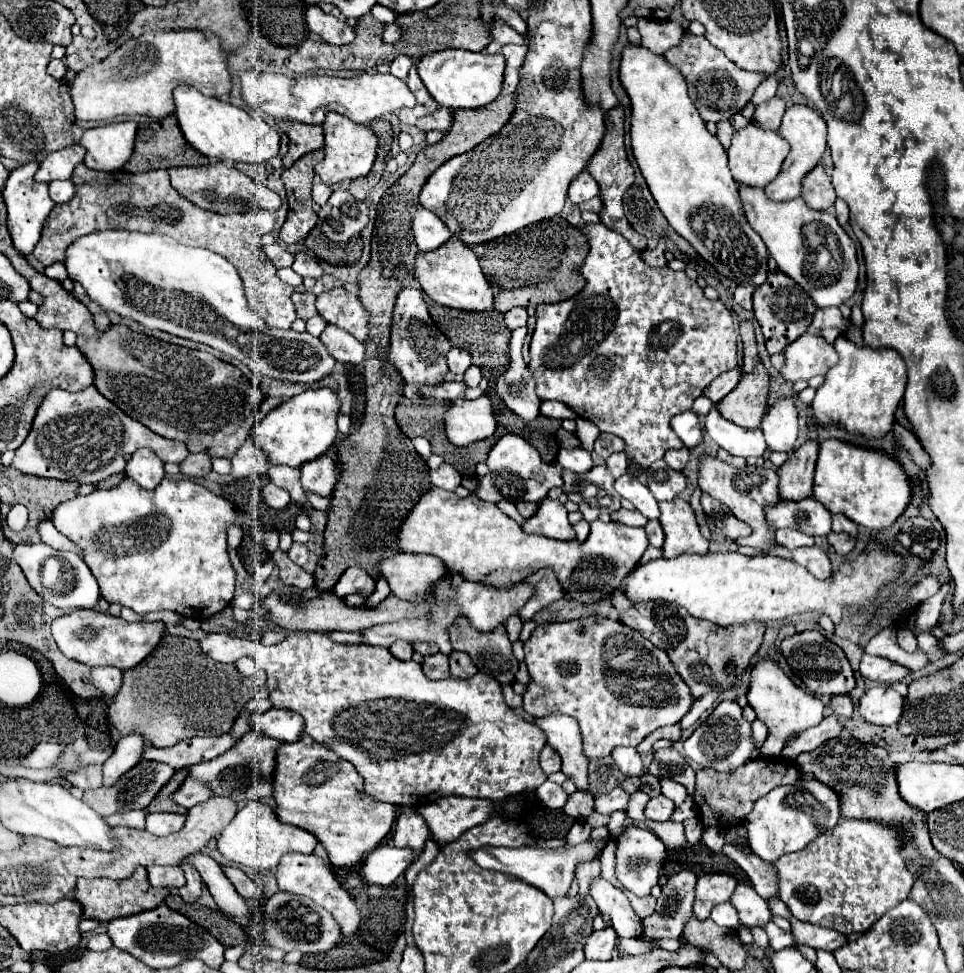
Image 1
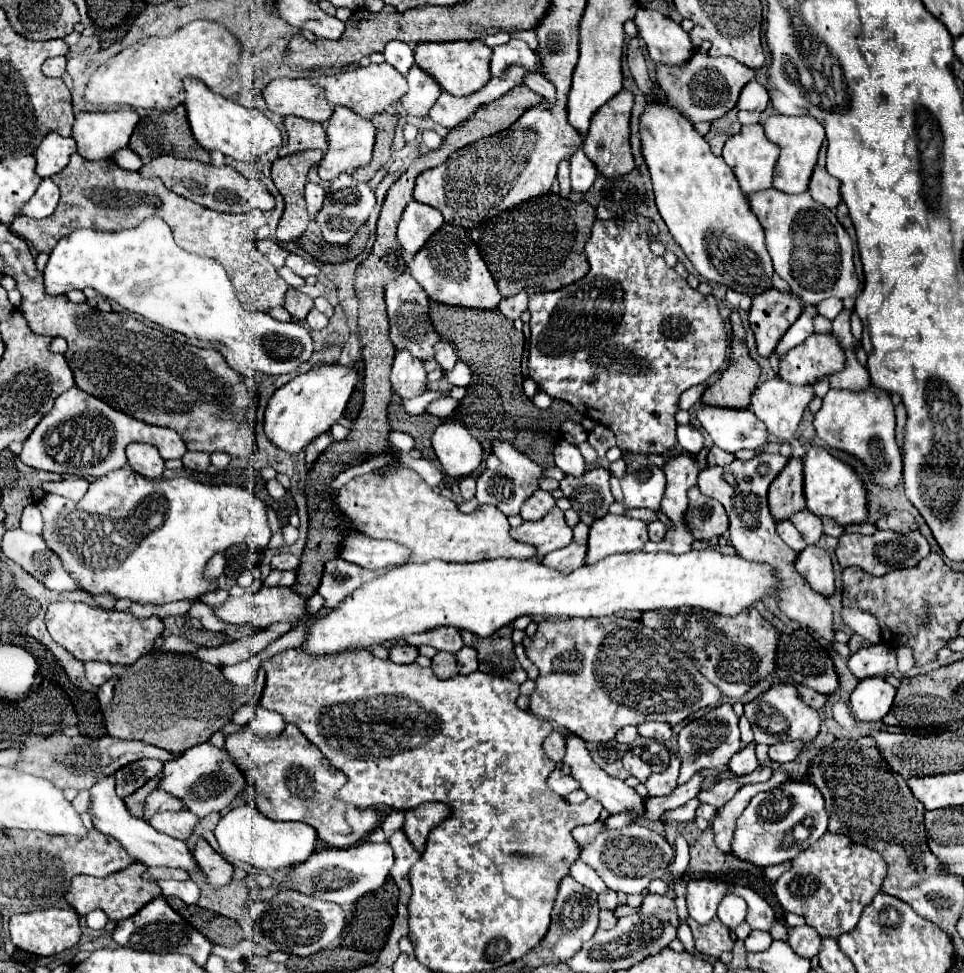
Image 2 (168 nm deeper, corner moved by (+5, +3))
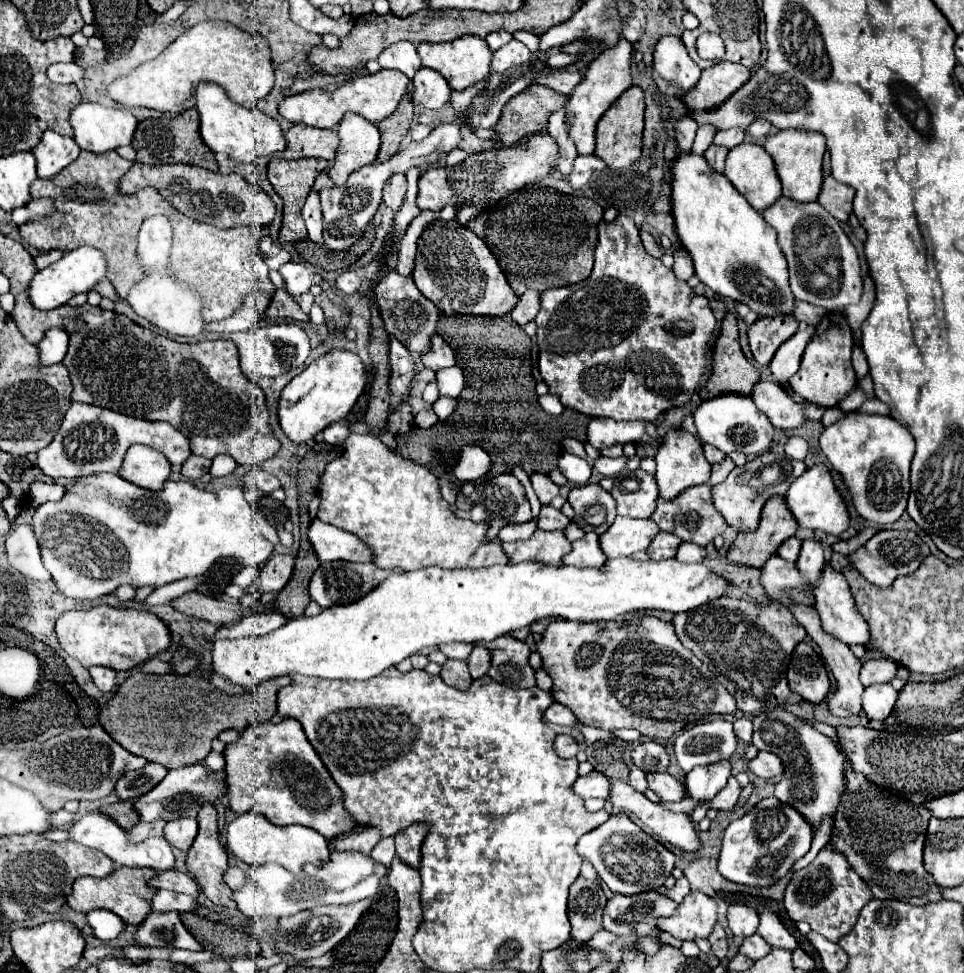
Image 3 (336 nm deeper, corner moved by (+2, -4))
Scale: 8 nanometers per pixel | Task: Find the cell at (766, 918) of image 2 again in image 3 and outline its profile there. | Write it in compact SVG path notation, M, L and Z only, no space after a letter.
M761 908L759 918L761 918L761 924L759 924L757 934L761 934L769 946L773 946L773 948L789 948L789 950L797 948L795 938L787 932L787 928L779 922L779 918L771 910Z

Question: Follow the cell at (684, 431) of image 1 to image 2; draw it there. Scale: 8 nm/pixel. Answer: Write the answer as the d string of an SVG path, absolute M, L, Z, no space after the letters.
M678 425L676 435L678 435L678 443L692 455L704 447L702 433L694 425Z

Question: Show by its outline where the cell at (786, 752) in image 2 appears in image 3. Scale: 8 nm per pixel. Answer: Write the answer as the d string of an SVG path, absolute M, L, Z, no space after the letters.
M759 752L751 762L749 762L749 770L759 776L759 778L773 778L783 774L783 762L779 760L779 756L771 754L771 752Z

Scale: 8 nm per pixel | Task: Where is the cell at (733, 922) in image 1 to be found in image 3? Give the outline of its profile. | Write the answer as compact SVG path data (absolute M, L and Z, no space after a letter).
M733 904L729 906L727 912L727 920L729 920L729 928L735 936L753 936L757 932L759 926L759 916L755 912L749 912L745 906Z

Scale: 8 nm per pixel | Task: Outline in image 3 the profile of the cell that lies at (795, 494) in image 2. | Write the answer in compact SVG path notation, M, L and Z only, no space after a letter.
M771 496L763 506L759 528L739 534L727 550L727 560L733 564L763 568L767 556L773 556L789 536L797 532L797 522L789 512L783 496Z

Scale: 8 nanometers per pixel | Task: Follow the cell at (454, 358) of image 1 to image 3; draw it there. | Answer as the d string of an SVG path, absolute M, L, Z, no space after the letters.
M433 334L431 336L431 348L429 352L425 352L421 356L421 362L425 368L437 372L441 368L449 368L455 364L455 356L453 356L453 350L451 346L447 346L447 342L439 336L439 334Z

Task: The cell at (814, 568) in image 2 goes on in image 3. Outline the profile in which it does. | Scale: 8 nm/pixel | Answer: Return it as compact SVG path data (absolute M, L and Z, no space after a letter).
M829 564L823 570L823 576L819 580L819 584L813 588L815 598L817 598L817 612L821 616L821 624L823 630L827 634L831 634L833 638L845 642L845 644L867 644L869 642L869 626L863 620L863 616L859 614L857 606L855 606L855 598L849 590L849 584L845 580L845 576L837 570L833 570Z

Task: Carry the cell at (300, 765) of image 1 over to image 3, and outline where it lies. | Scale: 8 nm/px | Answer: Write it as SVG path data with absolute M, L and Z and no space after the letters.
M295 718L245 728L237 742L225 746L223 756L227 762L225 784L229 808L235 814L255 810L275 826L309 826L327 840L355 830L353 818L341 804L341 788L329 776Z

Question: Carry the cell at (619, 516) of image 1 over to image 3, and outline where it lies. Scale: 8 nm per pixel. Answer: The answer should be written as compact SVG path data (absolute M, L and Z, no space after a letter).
M697 484L687 488L683 494L679 494L679 498L675 500L657 500L657 510L651 516L661 530L677 534L681 540L685 542L693 542L699 546L707 546L709 542L713 542L715 536L723 534L727 528L727 522L723 520L723 516L719 516L717 508L713 506L711 500L711 486L709 484Z

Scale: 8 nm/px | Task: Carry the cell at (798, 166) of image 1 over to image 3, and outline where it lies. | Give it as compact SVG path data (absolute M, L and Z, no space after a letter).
M781 130L773 136L767 136L765 150L775 162L775 170L783 184L783 196L797 202L815 202L823 184L823 154L825 154L825 136L819 132L803 130Z

